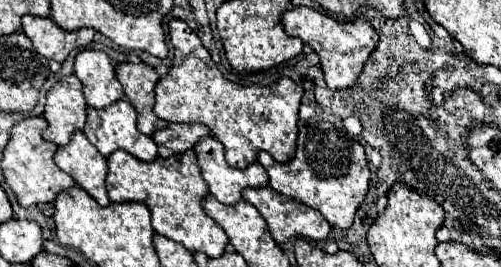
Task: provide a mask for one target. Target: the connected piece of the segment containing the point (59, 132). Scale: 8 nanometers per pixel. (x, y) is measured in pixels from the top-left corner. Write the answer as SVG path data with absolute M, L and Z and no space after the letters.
M68 75L60 79L46 97L44 117L48 127L44 131L44 139L64 147L70 143L76 131L82 131L86 125L86 101L82 83L76 75Z

